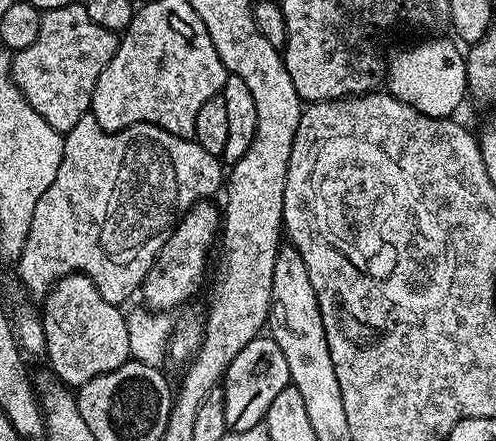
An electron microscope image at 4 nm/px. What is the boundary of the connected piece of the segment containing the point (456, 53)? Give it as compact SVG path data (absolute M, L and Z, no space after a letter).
M425 40L399 53L394 60L390 59L387 64L389 95L399 102L407 102L407 106L419 110L419 114L440 120L452 117L453 111L467 100L469 83L465 73L465 56L460 52L462 49L450 40Z

